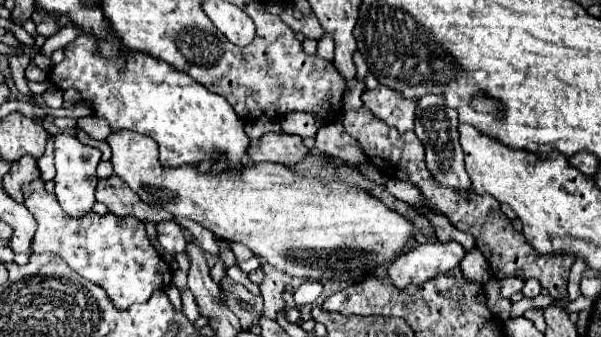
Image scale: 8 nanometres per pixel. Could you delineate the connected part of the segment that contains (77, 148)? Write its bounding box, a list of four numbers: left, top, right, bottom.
[55,132,101,216]

